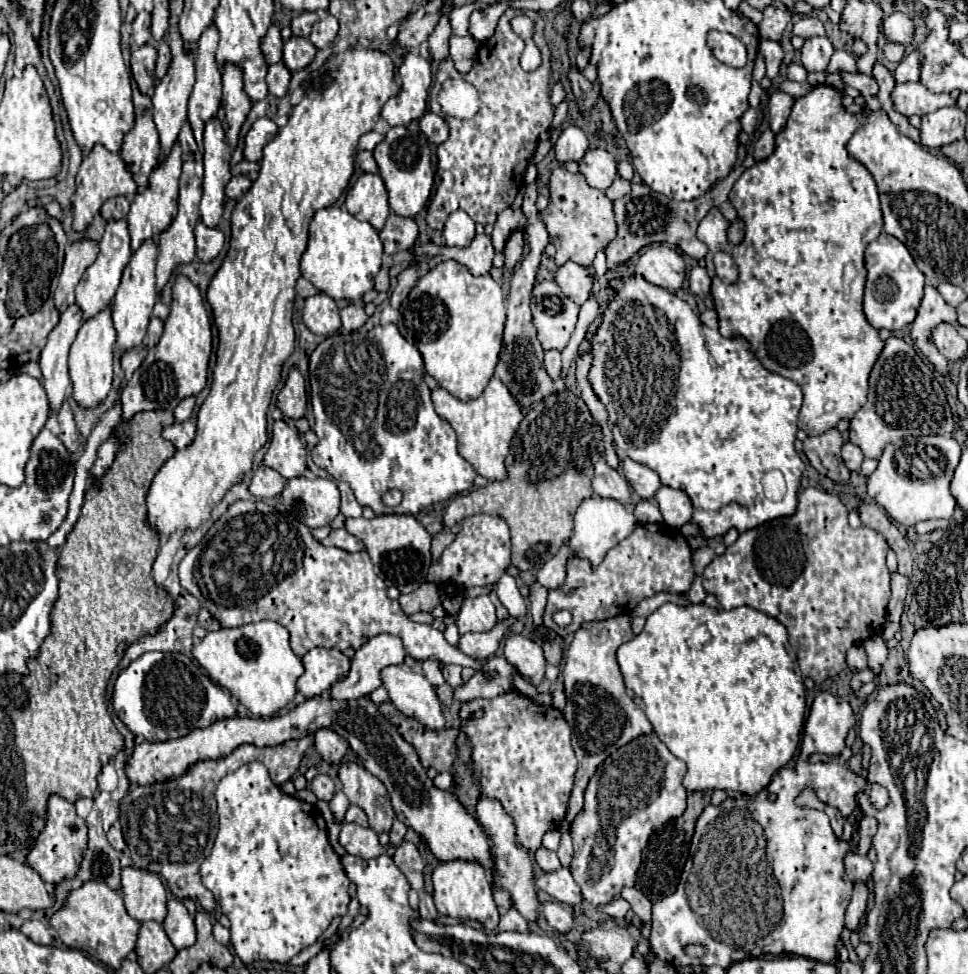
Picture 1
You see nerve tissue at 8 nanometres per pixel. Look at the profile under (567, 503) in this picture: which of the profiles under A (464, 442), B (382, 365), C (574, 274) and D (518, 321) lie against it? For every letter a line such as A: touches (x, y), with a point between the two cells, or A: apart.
A: touches (505, 467)
B: touches (459, 494)
C: apart
D: touches (540, 401)

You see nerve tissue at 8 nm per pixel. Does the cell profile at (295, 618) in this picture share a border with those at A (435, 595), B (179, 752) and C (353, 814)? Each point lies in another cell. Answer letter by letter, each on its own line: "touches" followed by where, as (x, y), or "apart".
A: touches (401, 607)
B: apart
C: apart

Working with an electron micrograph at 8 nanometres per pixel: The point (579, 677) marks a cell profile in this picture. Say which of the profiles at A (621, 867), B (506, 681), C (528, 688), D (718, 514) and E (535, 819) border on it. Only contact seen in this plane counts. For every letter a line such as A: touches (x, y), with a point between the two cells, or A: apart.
A: touches (598, 767)
B: apart
C: apart
D: apart
E: touches (576, 766)

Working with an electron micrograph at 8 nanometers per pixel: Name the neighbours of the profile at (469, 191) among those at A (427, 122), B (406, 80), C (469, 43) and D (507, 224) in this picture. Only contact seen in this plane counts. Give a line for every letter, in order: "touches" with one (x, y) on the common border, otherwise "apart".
A: touches (445, 123)
B: touches (428, 96)
C: touches (471, 66)
D: touches (499, 214)

